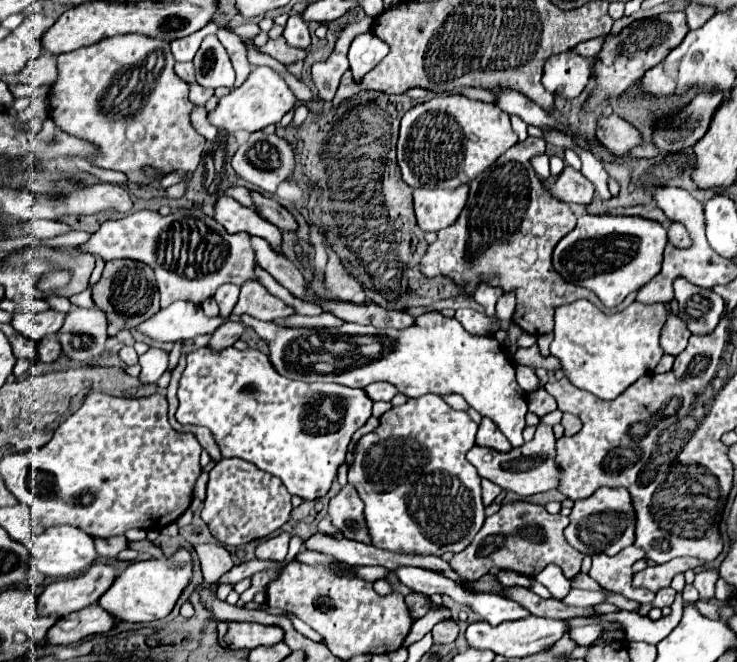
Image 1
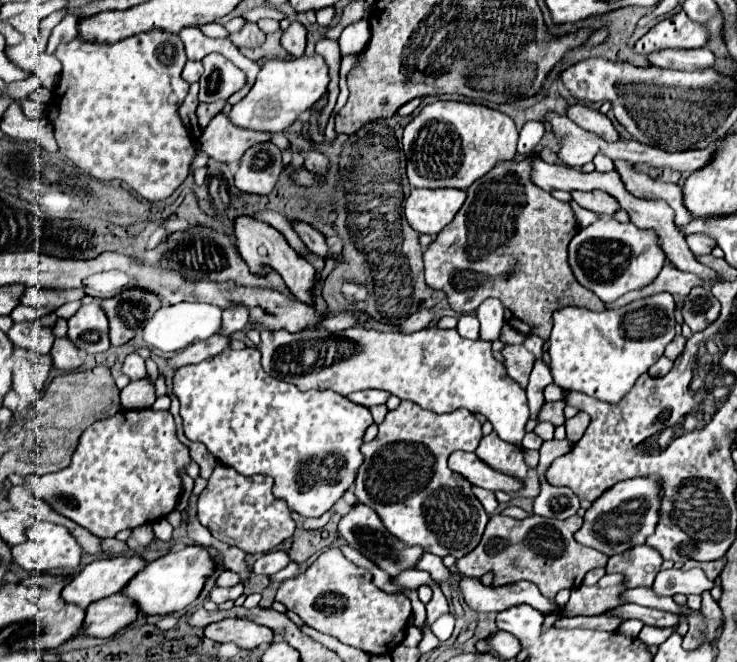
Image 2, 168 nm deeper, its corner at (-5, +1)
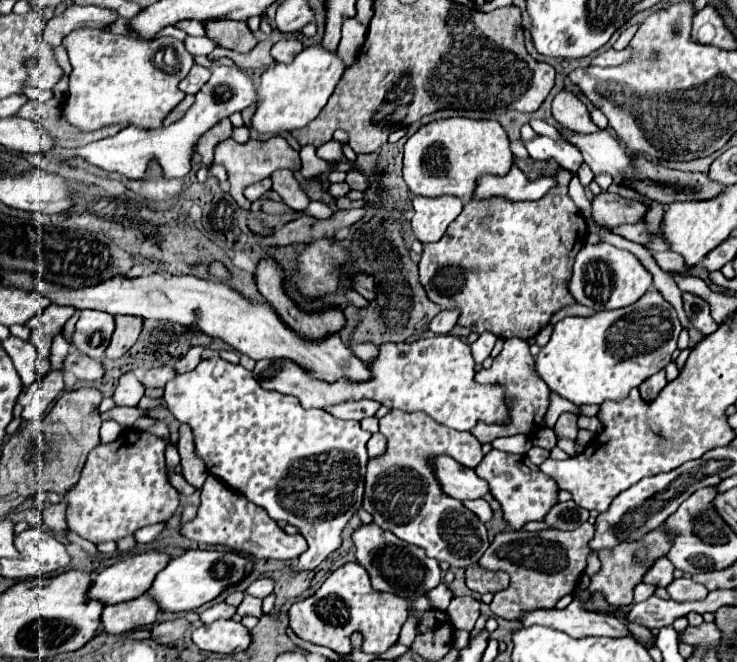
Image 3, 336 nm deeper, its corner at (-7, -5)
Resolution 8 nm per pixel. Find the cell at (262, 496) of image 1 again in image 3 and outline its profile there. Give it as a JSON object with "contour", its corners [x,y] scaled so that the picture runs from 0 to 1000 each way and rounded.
{"contour":[[[284,719],[275,740],[273,740],[273,761],[267,779],[259,789],[246,789],[243,804],[265,819],[284,822],[284,825],[305,825],[319,834],[335,834],[343,843],[370,843],[370,846],[398,846],[406,843],[417,831],[417,819],[408,807],[389,810],[351,764],[343,764],[327,746],[319,746],[297,728],[294,722]]]}

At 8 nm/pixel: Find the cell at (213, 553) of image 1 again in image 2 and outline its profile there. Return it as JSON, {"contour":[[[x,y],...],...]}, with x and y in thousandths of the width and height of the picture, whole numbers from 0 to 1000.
{"contour":[[[303,861],[297,867],[297,873],[292,876],[292,885],[316,885],[324,879],[324,867],[316,864],[316,861]]]}

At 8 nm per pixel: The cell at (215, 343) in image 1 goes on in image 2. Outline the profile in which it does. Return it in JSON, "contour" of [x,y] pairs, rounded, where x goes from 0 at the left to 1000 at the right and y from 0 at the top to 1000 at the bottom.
{"contour":[[[292,505],[270,520],[259,520],[254,523],[248,532],[237,535],[232,541],[232,553],[240,559],[246,553],[254,553],[254,550],[267,550],[273,544],[281,544],[281,541],[289,541],[294,535],[300,535],[303,529],[308,529],[313,520],[313,511],[303,508],[303,505]]]}

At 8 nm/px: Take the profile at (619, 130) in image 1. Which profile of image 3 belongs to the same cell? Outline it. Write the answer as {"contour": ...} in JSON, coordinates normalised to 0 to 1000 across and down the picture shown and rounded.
{"contour":[[[761,136],[750,148],[750,178],[764,193],[777,196],[777,199],[799,202],[810,196],[810,190],[802,184],[796,160],[777,139],[769,139],[769,136]]]}

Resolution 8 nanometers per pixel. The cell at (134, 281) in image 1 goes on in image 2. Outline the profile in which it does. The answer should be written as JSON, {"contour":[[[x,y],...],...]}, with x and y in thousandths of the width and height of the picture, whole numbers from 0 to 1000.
{"contour":[[[167,435],[159,447],[134,453],[134,462],[148,480],[151,520],[164,523],[194,498],[194,489],[218,465],[218,453],[194,435]]]}

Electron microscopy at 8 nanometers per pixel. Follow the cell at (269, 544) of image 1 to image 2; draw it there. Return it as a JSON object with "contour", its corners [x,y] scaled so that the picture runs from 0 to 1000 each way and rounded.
{"contour":[[[368,831],[360,840],[354,840],[346,852],[343,852],[343,864],[346,867],[360,867],[368,870],[379,861],[384,861],[392,852],[392,837],[387,831]]]}

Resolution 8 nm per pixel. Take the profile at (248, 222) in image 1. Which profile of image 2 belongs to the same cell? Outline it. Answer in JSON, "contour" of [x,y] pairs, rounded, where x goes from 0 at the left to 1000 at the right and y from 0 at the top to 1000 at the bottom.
{"contour":[[[330,323],[330,326],[319,329],[319,353],[316,353],[316,363],[319,363],[319,369],[322,369],[322,375],[324,375],[327,387],[330,387],[330,393],[335,393],[341,411],[354,411],[357,402],[365,402],[365,405],[376,408],[381,414],[381,420],[387,423],[392,441],[403,453],[408,453],[414,459],[422,459],[419,435],[425,435],[425,429],[427,429],[427,408],[425,408],[425,402],[417,393],[411,393],[389,369],[387,356],[379,347],[373,347],[370,341],[354,335],[354,332],[343,329],[343,326],[332,326]]]}

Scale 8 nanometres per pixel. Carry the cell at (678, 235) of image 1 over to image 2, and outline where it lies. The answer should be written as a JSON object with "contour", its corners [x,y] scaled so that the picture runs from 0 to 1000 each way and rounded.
{"contour":[[[935,353],[932,356],[932,369],[938,375],[938,381],[943,387],[951,387],[951,384],[962,384],[965,375],[970,372],[970,366],[962,360],[962,356],[954,356],[954,353]]]}

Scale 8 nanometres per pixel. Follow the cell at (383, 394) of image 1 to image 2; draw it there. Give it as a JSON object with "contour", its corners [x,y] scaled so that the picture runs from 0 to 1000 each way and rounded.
{"contour":[[[487,589],[487,592],[479,592],[474,598],[474,604],[482,604],[484,610],[493,610],[498,616],[509,613],[509,610],[522,610],[528,604],[528,592],[520,592],[520,589]]]}

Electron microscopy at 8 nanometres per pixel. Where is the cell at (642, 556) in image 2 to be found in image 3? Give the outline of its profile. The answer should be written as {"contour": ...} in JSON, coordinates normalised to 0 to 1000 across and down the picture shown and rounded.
{"contour":[[[897,843],[897,846],[891,846],[891,849],[886,852],[886,861],[881,861],[881,867],[875,870],[872,879],[905,888],[905,885],[916,876],[916,873],[913,873],[913,861],[916,861],[916,855],[913,855],[905,843]]]}

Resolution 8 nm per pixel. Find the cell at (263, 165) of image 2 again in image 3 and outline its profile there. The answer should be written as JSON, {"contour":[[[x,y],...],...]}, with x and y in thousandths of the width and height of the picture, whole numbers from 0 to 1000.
{"contour":[[[360,269],[360,272],[351,275],[351,278],[338,278],[338,281],[330,287],[330,296],[332,296],[338,305],[346,305],[346,302],[351,302],[362,287],[368,287],[368,269]]]}

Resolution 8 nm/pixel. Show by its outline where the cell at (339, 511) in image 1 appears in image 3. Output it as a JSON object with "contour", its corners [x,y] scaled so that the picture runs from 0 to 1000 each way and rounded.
{"contour":[[[493,792],[490,798],[484,798],[479,807],[479,822],[482,822],[482,843],[498,861],[503,885],[512,894],[533,894],[547,903],[569,903],[585,894],[598,879],[593,846],[582,843],[577,831],[571,831],[569,825],[552,822],[541,816],[536,807],[528,807],[525,801],[517,801],[509,792],[501,795]]]}

